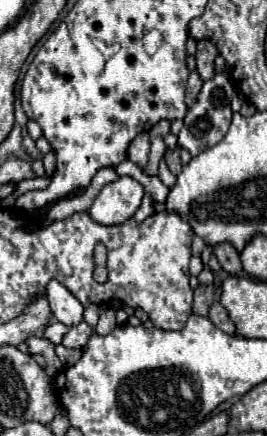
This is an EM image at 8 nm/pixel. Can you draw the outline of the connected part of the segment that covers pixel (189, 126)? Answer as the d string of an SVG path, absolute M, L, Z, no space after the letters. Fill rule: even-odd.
M226 71L216 73L216 77L210 81L204 81L198 99L194 101L194 105L188 109L184 117L184 127L178 133L178 145L188 149L192 157L198 155L200 151L206 151L208 147L214 147L226 135L232 119L232 111L230 111L232 95L234 95L234 81Z

